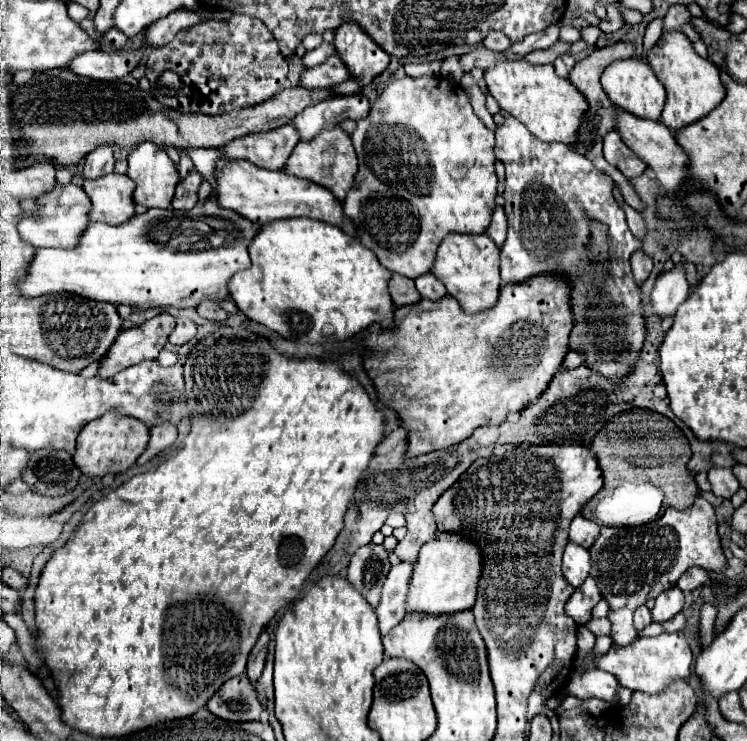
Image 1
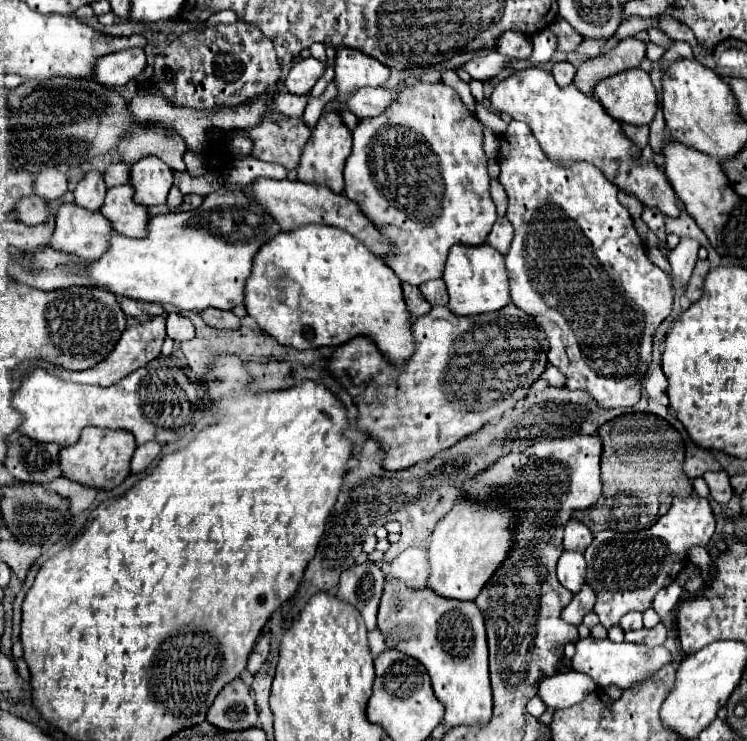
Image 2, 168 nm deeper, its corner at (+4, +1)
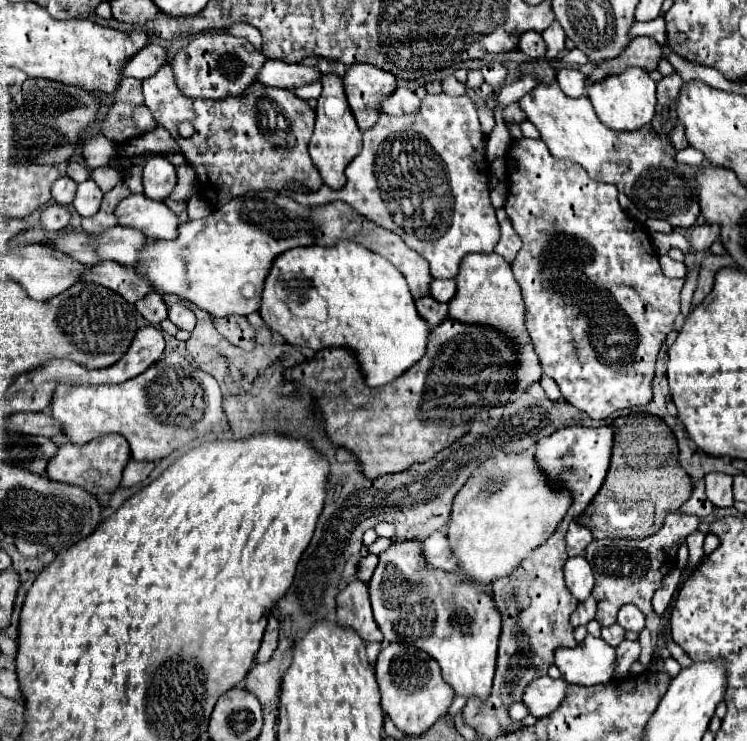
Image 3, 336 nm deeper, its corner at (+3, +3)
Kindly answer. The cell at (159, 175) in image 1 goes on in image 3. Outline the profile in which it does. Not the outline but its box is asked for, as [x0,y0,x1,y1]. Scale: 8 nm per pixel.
[143,157,177,201]

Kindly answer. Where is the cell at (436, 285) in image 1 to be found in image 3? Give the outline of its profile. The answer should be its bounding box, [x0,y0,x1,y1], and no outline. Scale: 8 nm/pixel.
[429,279,455,303]

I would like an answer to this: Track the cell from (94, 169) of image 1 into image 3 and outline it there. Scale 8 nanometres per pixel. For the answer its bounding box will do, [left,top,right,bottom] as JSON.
[73,179,103,217]

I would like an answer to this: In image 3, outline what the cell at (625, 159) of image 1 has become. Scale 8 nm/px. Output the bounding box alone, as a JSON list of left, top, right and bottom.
[675,147,704,166]

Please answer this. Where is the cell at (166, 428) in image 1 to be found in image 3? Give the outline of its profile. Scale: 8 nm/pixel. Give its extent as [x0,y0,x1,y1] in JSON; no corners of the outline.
[121,461,155,487]

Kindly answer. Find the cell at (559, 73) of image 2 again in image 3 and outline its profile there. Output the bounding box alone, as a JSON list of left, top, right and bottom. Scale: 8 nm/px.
[557,67,585,97]

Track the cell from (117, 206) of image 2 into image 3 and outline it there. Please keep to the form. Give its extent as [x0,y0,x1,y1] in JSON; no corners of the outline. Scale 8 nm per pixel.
[115,193,177,241]

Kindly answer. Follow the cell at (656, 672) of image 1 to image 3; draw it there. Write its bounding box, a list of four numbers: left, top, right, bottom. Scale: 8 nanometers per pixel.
[555,635,617,687]

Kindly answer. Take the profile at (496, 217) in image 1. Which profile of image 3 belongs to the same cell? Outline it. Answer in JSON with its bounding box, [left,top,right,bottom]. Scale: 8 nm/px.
[495,209,521,263]

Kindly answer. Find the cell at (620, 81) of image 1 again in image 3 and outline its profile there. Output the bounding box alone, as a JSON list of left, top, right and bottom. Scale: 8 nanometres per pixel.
[587,67,657,131]

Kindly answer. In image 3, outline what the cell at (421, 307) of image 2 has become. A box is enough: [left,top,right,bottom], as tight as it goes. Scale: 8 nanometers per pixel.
[415,295,447,327]

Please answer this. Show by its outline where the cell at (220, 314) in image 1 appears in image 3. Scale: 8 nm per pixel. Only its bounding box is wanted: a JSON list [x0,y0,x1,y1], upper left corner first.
[213,315,255,349]

